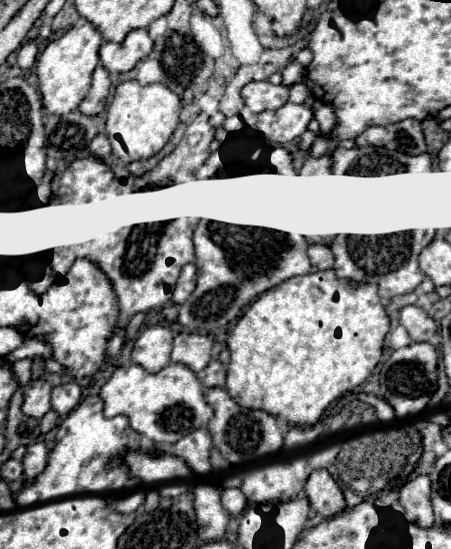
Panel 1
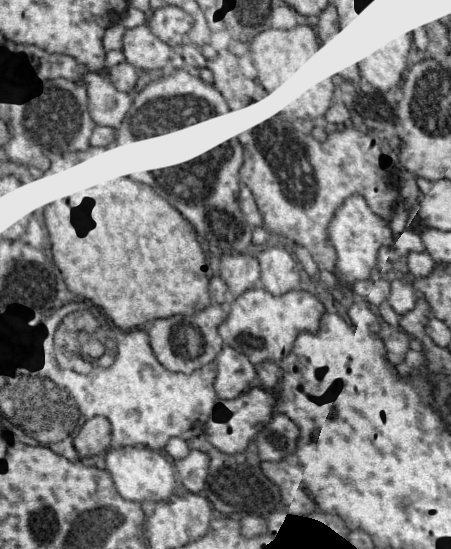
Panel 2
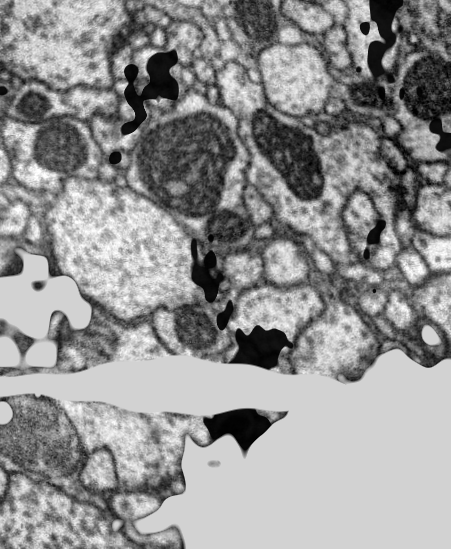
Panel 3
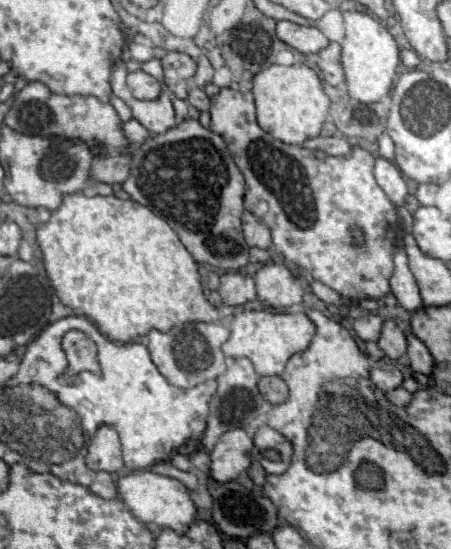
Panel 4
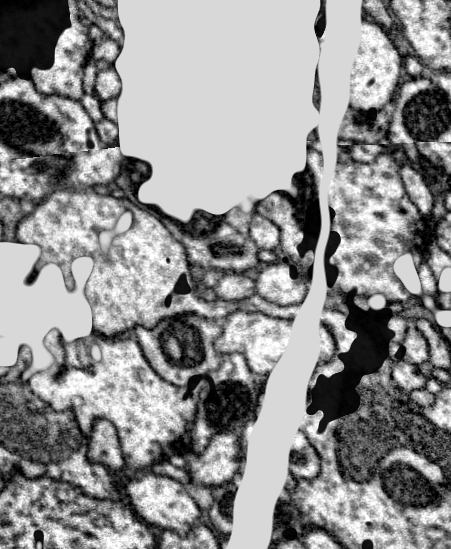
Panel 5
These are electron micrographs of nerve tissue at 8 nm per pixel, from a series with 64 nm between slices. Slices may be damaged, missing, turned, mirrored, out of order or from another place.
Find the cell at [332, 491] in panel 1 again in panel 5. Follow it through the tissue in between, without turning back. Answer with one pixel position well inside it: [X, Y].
[105, 447]

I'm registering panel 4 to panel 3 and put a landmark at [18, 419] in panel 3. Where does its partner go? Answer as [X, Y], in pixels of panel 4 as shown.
[20, 408]

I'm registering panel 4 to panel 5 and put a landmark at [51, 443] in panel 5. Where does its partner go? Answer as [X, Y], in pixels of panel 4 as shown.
[53, 446]

